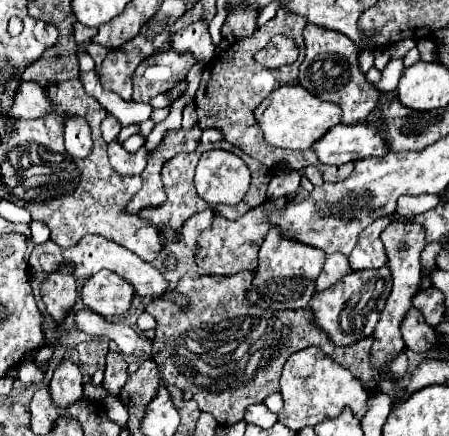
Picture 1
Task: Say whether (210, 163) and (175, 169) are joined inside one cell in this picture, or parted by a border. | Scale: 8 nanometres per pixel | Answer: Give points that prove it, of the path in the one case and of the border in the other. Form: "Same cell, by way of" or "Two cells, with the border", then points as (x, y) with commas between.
Two cells, with the border (208, 208), (208, 204), (197, 193), (194, 182), (195, 171), (202, 154), (207, 151), (222, 149), (222, 151), (234, 153), (234, 155), (245, 160)

